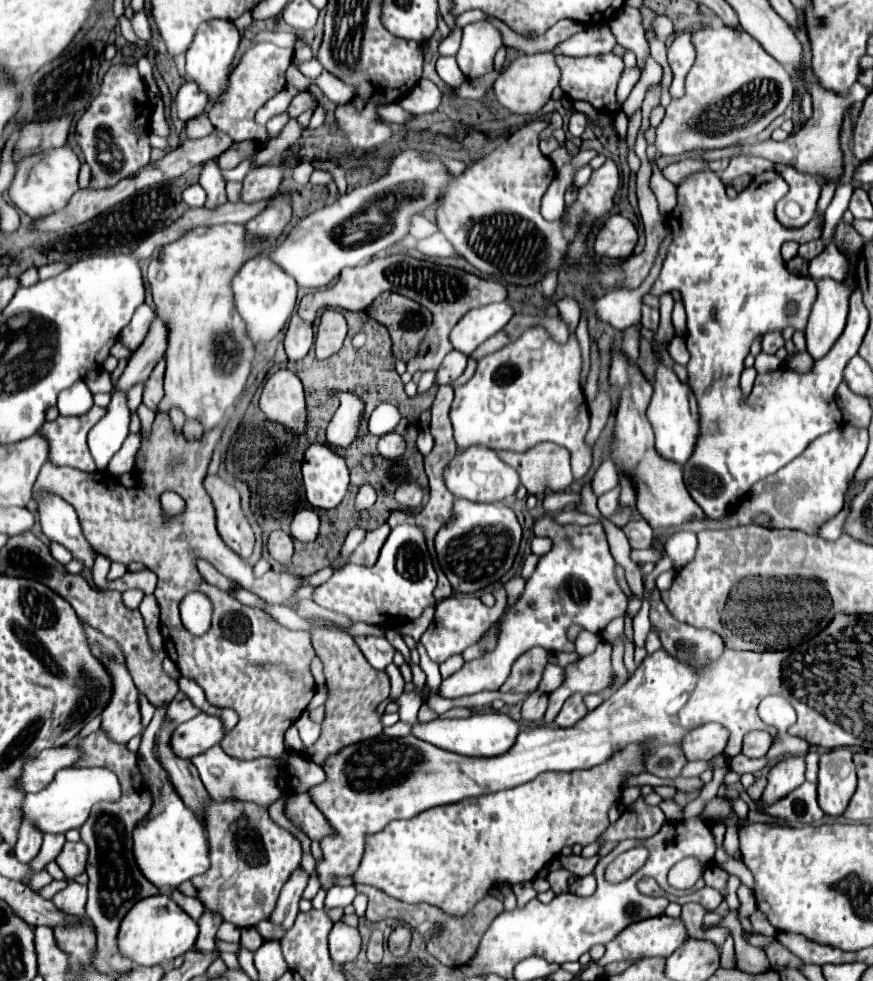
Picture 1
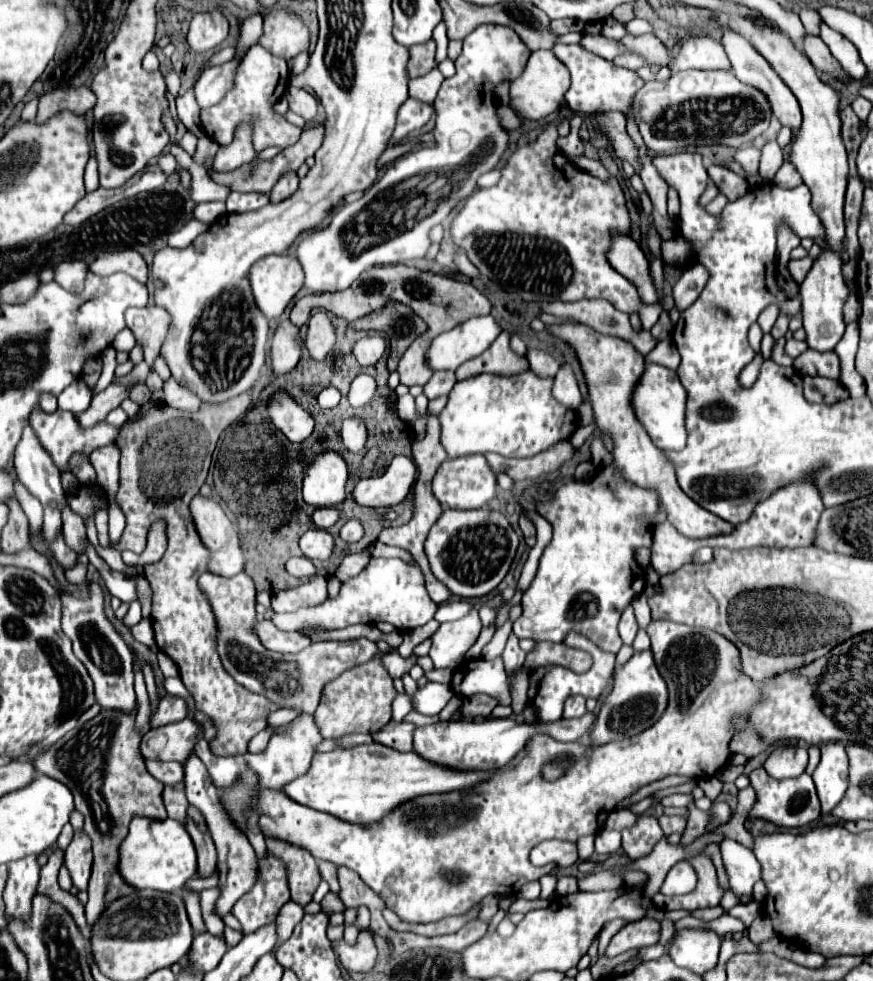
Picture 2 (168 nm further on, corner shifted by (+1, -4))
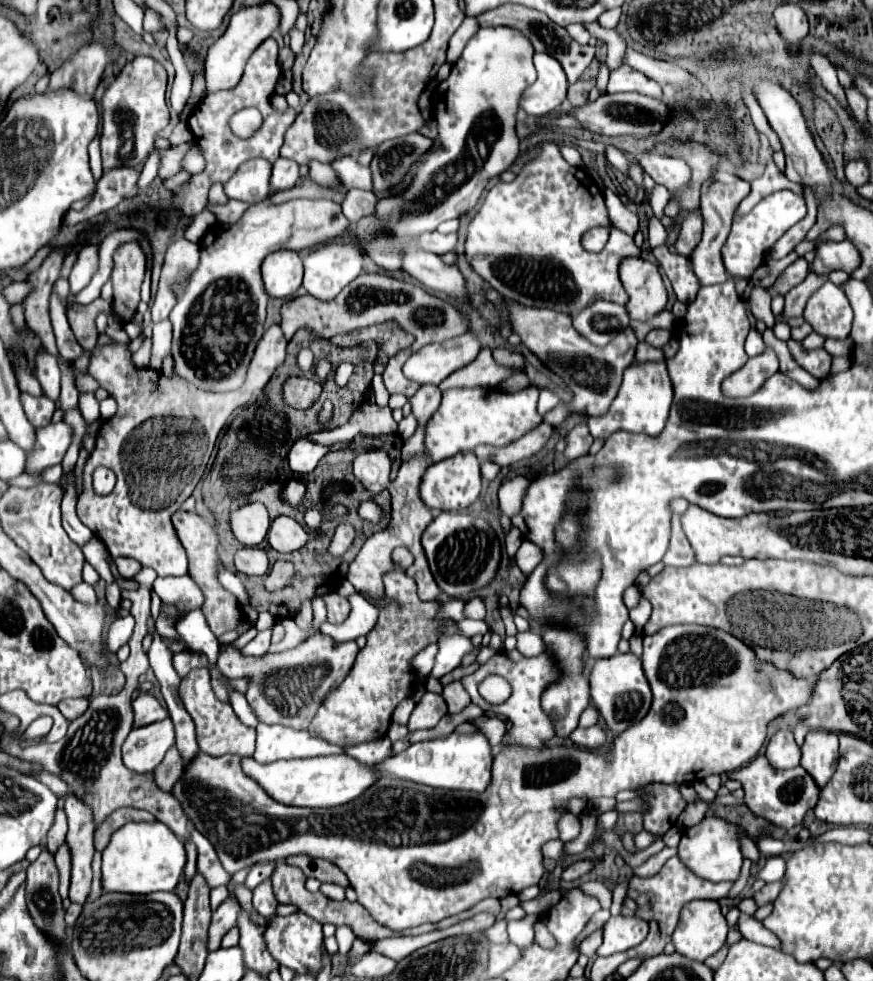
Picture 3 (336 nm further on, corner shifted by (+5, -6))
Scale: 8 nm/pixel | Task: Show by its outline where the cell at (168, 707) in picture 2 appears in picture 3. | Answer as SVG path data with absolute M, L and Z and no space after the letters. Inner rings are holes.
M139 693L131 701L131 707L133 707L133 727L135 729L169 717L169 713L161 707L161 703L151 693Z

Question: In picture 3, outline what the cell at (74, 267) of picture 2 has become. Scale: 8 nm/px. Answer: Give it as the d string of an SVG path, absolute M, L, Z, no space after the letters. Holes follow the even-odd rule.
M87 245L81 249L77 263L69 275L71 283L71 293L79 293L83 287L89 285L91 277L95 275L99 265L99 245Z

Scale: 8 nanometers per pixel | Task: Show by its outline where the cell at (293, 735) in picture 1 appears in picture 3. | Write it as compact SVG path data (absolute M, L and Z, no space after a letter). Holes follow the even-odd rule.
M381 737L381 739L371 741L371 743L361 743L361 745L355 745L355 747L347 747L345 751L347 751L347 755L355 757L357 761L373 765L373 763L381 763L383 759L393 755L393 745L391 745L389 737Z

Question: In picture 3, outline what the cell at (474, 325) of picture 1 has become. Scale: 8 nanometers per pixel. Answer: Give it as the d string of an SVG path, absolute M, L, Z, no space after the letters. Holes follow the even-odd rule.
M463 333L443 343L415 351L403 365L403 375L419 385L439 385L453 371L469 365L481 351L475 333Z

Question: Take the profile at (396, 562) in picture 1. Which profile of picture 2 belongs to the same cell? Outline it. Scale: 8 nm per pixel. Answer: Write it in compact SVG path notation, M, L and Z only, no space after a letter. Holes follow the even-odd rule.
M371 557L369 565L359 575L343 581L341 591L339 591L337 597L329 597L319 605L301 607L299 611L293 611L293 613L275 613L271 621L283 631L297 631L301 627L321 627L325 631L331 631L331 629L343 629L343 627L349 627L349 625L355 625L355 623L375 625L379 621L387 621L399 631L411 631L411 629L421 627L427 621L431 621L435 611L437 611L437 603L431 601L431 597L429 597L429 593L425 589L423 571L419 569L419 565L415 561L407 563L407 561L397 559L397 557Z

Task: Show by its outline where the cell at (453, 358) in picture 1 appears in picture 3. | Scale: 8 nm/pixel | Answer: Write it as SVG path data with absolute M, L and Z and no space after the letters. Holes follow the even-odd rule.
M423 385L419 387L419 391L409 399L411 403L411 413L417 419L417 425L423 427L431 415L437 411L439 403L441 403L441 391L439 387L431 387L431 385Z

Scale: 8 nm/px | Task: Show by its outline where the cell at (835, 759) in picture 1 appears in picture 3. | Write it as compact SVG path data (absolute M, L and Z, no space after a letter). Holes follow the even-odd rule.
M809 731L801 745L801 765L813 775L819 787L823 787L837 765L839 741L833 731Z

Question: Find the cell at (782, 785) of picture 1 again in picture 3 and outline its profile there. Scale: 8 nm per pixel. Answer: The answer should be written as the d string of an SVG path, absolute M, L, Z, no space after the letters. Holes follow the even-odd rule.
M781 729L771 737L771 741L767 743L765 755L769 763L777 769L791 769L791 767L797 767L801 761L799 745L795 743L793 733L789 729Z

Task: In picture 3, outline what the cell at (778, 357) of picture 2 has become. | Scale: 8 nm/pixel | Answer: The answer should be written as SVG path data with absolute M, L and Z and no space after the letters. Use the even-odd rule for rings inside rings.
M773 349L749 359L739 371L731 373L723 383L721 391L725 397L749 397L761 389L761 385L779 371L779 361Z

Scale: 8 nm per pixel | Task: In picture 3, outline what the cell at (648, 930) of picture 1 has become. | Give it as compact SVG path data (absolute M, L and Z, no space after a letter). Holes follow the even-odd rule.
M609 917L603 927L603 945L597 949L597 955L613 955L627 951L639 945L649 933L649 925L639 917Z

